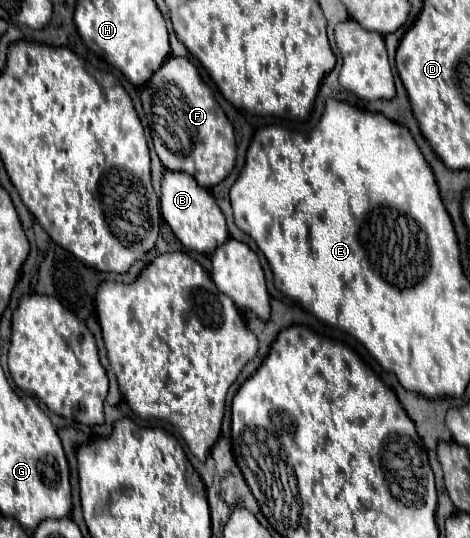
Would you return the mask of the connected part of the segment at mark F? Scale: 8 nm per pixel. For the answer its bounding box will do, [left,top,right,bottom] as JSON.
[140,56,236,188]

